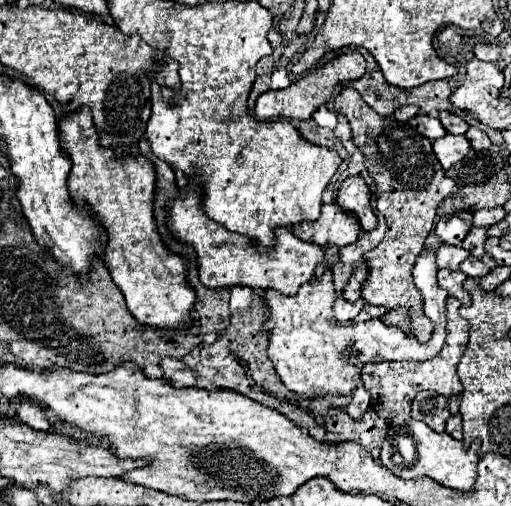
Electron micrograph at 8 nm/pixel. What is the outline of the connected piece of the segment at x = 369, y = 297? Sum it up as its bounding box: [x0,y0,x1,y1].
[335,87,455,343]

